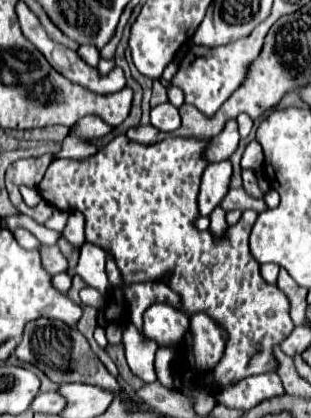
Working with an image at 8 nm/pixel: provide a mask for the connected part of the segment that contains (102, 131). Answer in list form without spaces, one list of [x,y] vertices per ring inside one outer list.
[[[84,116],[80,118],[72,128],[70,134],[78,136],[78,138],[86,138],[86,140],[94,140],[94,138],[102,138],[106,134],[110,134],[114,130],[114,126],[106,124],[102,118],[98,116]]]

